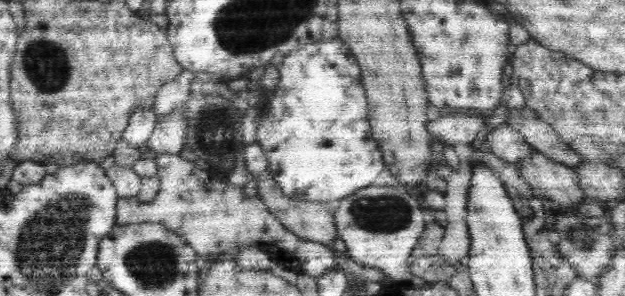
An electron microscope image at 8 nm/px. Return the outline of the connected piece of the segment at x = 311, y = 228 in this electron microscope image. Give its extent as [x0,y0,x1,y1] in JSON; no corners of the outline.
[257,174,339,251]

